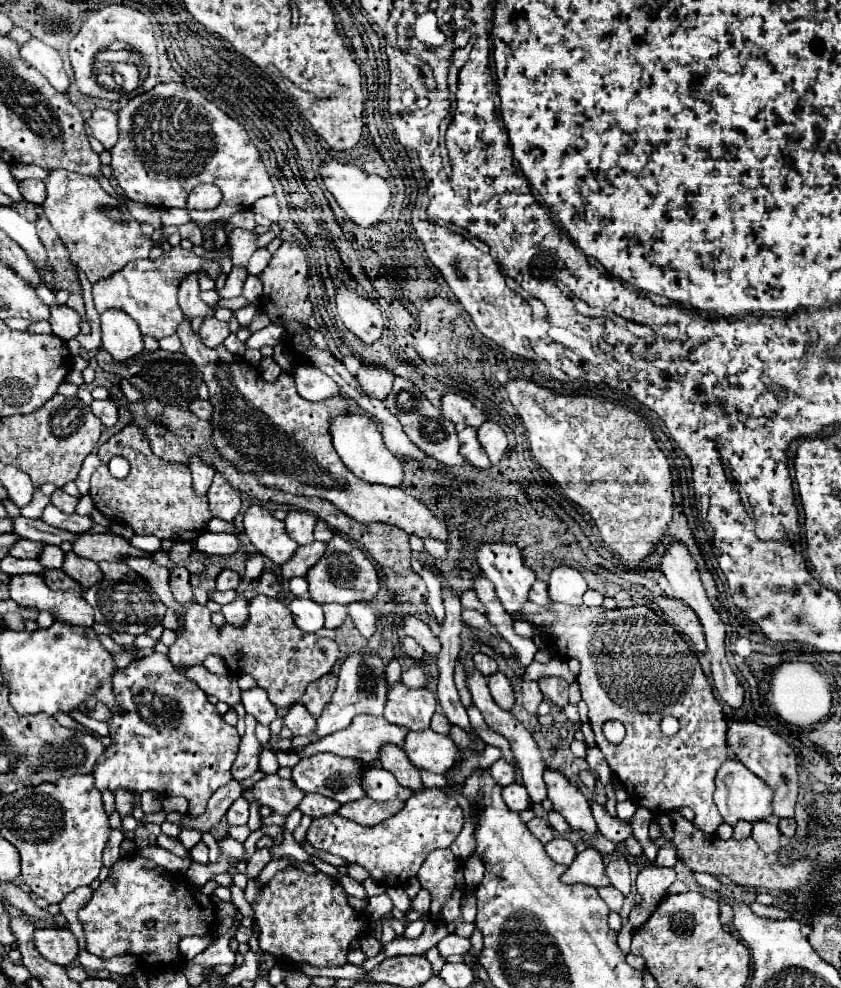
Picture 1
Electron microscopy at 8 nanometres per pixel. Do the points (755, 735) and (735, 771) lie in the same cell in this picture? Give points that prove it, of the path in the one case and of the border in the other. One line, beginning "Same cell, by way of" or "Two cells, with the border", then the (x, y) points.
Two cells, with the border (730, 758), (742, 762), (750, 772), (761, 778), (766, 782), (767, 787), (771, 788), (773, 792), (771, 807), (773, 808), (774, 818)

